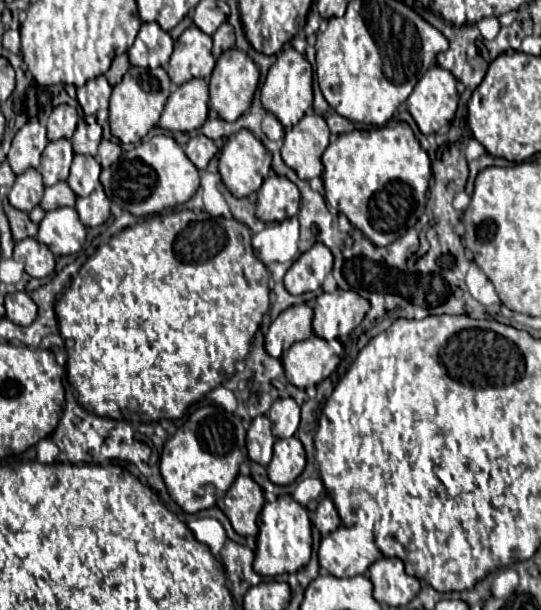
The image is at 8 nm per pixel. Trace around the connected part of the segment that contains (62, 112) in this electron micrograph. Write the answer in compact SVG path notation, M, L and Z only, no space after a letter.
M58 105L54 107L50 119L48 119L48 141L56 139L70 139L74 135L78 123L78 111L70 105Z

